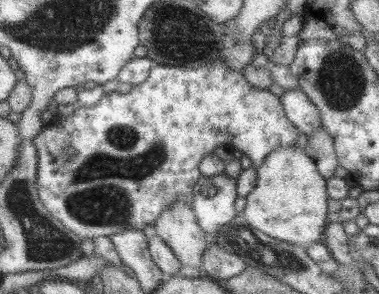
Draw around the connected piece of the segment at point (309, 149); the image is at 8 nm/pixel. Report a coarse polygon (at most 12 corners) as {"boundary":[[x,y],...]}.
{"boundary":[[323,127],[307,138],[305,154],[324,179],[338,166]]}

